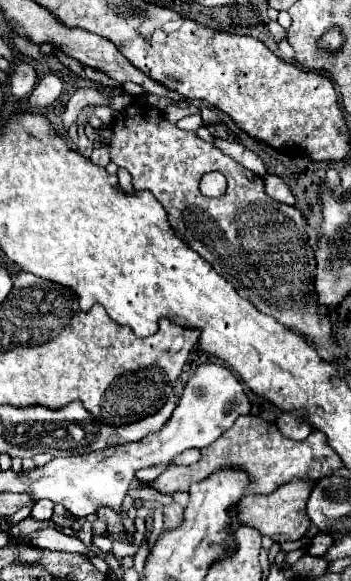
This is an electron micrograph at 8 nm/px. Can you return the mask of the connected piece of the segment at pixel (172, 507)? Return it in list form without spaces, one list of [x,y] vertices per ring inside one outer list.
[[[169,504],[163,508],[165,518],[165,530],[173,530],[183,522],[183,508],[179,504]]]

